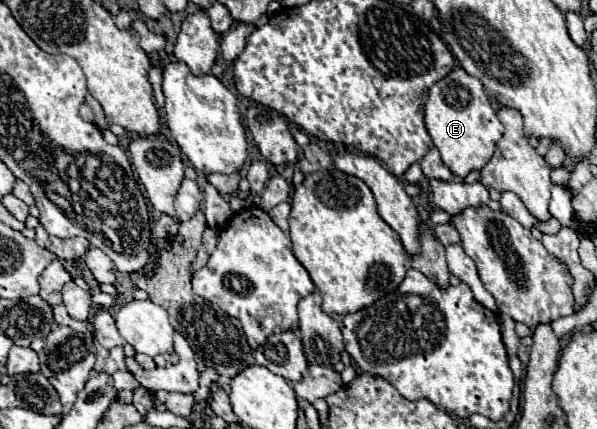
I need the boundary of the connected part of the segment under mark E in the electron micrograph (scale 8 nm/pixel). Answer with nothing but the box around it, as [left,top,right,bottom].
[424,66,502,178]

